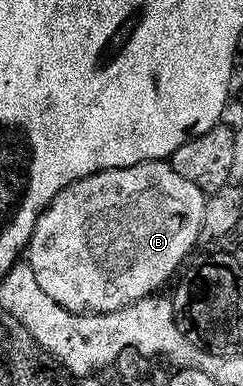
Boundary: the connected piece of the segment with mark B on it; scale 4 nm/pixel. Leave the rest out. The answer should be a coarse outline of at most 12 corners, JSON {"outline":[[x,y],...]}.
{"outline":[[168,162],[62,189],[26,249],[78,315],[157,295],[205,192]]}

